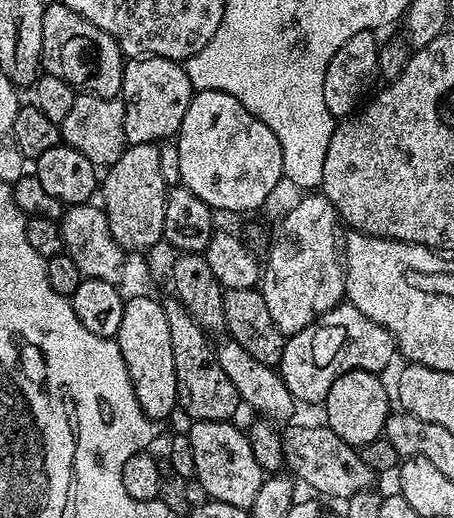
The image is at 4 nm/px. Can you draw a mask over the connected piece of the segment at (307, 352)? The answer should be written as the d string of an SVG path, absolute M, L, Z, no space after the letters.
M341 304L326 311L321 318L316 319L306 328L302 328L302 332L291 335L285 341L278 369L286 388L290 388L292 397L297 403L316 402L316 404L320 404L330 392L334 380L338 380L338 376L351 370L365 370L371 374L380 374L391 364L392 357L397 357L397 354L396 340L389 330L374 324L374 320L362 316L362 312L358 312L358 308L354 308L350 304Z

